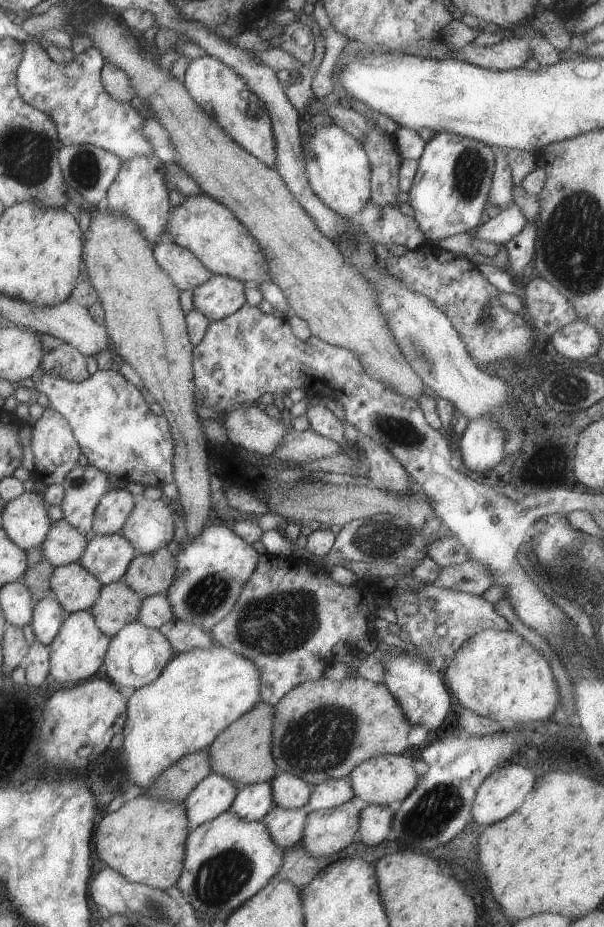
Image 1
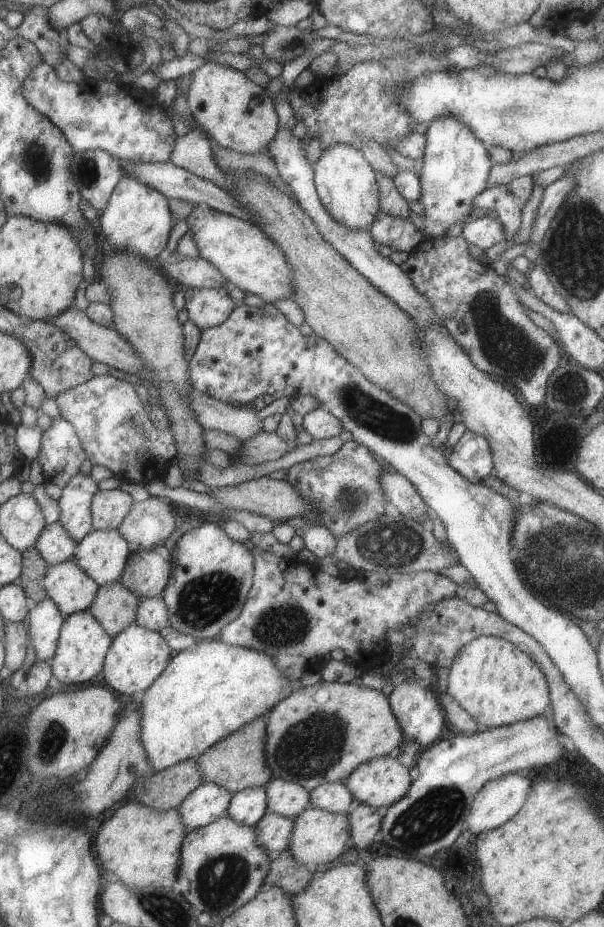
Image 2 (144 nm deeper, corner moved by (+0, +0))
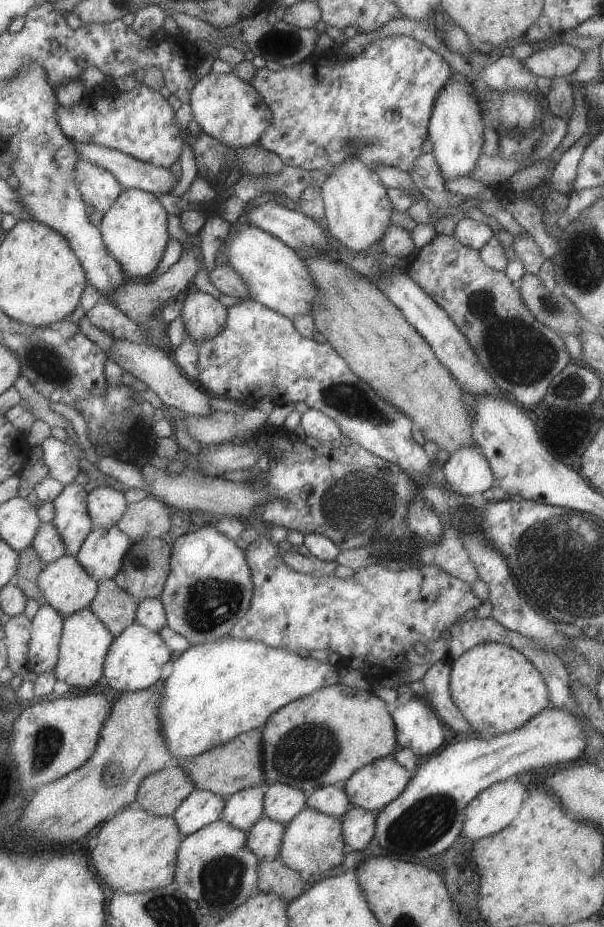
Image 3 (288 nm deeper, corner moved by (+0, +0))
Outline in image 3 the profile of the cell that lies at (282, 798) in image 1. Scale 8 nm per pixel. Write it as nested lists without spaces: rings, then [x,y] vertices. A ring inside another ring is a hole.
[[[269,784],[267,788],[263,788],[263,792],[263,818],[271,818],[287,826],[301,810],[307,808],[309,794],[297,788],[285,784]]]

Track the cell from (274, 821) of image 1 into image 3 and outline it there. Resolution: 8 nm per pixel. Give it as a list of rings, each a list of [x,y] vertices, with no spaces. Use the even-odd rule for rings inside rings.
[[[261,818],[247,832],[247,848],[259,860],[271,860],[279,854],[283,832],[285,832],[285,824],[271,818]]]

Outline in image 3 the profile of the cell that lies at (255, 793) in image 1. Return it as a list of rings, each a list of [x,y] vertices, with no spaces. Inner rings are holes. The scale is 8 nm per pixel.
[[[247,788],[235,792],[233,796],[225,798],[221,820],[225,820],[233,828],[249,832],[251,826],[255,826],[263,818],[263,798],[265,792],[261,788]]]

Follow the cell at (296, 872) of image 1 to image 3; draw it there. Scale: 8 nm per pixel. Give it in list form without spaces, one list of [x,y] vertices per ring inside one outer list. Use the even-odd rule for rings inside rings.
[[[277,854],[271,860],[261,860],[261,864],[259,864],[257,890],[261,894],[263,892],[277,894],[285,902],[291,902],[291,900],[299,898],[299,894],[303,894],[307,890],[307,882],[305,882],[305,876],[303,874],[299,874],[293,868],[289,868],[281,860],[281,856]]]

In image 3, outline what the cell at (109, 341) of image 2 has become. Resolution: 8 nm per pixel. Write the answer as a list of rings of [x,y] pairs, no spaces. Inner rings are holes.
[[[113,338],[109,350],[103,350],[103,354],[105,354],[105,358],[109,362],[119,366],[123,372],[129,372],[133,378],[143,382],[145,388],[149,392],[153,392],[161,400],[165,410],[173,406],[179,412],[183,412],[185,416],[197,416],[197,418],[207,418],[207,420],[213,414],[211,404],[209,404],[211,396],[207,392],[203,392],[195,382],[185,378],[181,374],[181,370],[175,366],[175,362],[173,362],[173,358],[169,354],[163,354],[161,350],[157,350],[153,346],[137,344],[137,342],[125,340],[125,338]]]

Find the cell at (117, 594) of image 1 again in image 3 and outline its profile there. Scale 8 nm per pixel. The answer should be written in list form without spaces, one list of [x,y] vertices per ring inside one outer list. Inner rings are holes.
[[[103,580],[97,586],[97,594],[89,606],[89,612],[113,638],[117,638],[127,626],[135,624],[137,606],[139,600],[129,596],[113,580]]]

